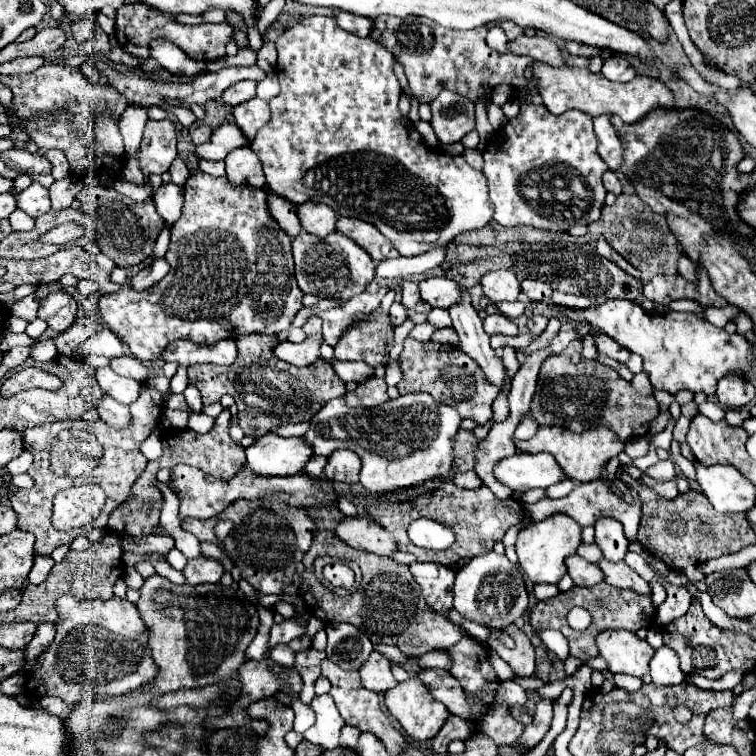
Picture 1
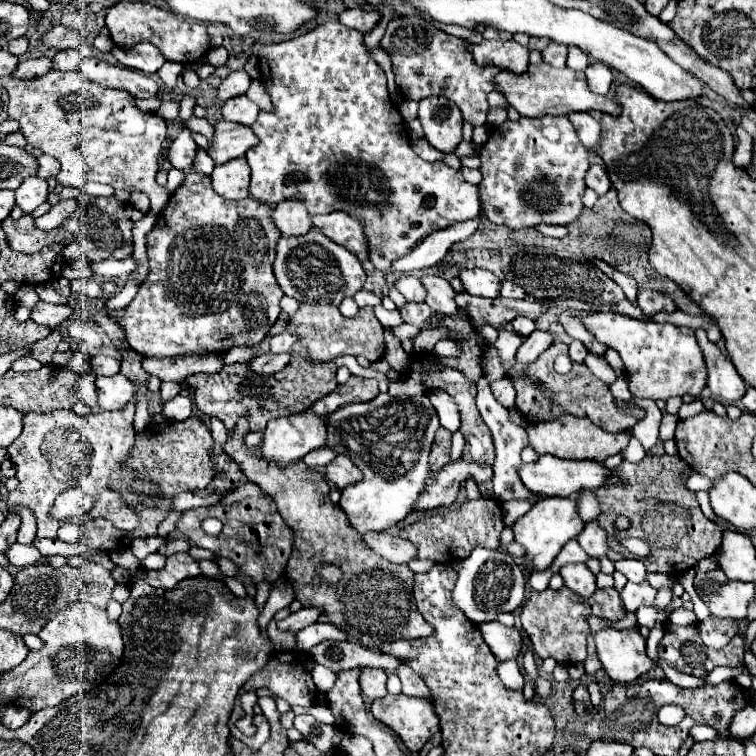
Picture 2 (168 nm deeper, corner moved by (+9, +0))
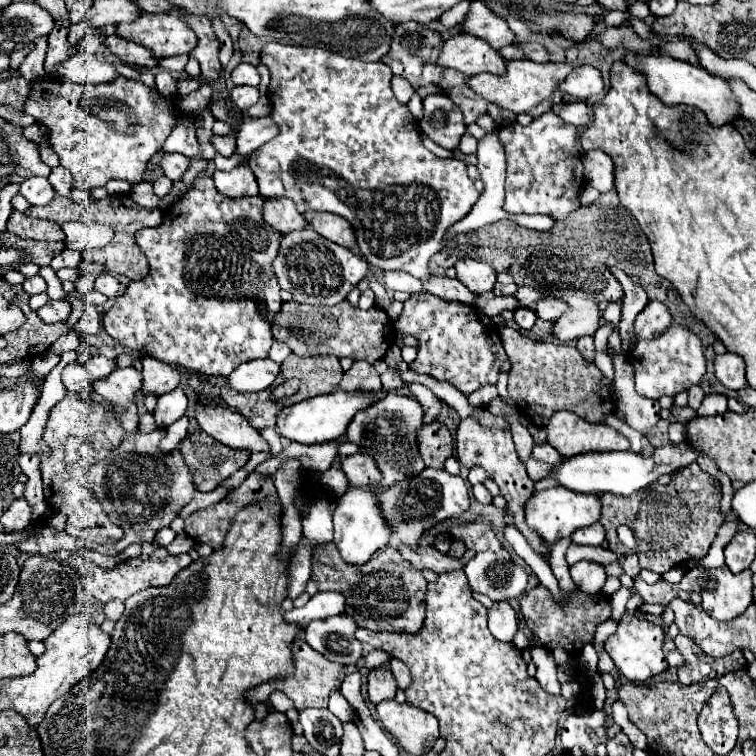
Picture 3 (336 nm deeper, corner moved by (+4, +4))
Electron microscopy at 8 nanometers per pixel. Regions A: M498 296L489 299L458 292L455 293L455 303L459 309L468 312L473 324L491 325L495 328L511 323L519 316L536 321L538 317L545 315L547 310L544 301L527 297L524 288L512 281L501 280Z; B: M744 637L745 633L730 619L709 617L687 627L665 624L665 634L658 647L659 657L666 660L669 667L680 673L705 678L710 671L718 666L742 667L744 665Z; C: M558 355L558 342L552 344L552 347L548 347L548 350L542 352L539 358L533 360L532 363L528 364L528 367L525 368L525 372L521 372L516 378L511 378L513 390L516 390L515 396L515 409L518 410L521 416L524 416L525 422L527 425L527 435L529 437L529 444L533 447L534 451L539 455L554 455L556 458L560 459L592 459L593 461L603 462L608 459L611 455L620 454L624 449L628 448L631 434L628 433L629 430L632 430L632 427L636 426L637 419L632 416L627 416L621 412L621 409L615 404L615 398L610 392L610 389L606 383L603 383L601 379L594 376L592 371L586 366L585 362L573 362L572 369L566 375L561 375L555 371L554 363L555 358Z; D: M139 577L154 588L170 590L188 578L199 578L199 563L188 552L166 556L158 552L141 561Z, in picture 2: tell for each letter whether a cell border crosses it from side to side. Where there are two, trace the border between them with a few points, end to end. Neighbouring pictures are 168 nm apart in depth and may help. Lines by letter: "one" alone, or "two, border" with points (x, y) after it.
A: two, border (499, 297), (513, 298), (526, 297)
B: two, border (697, 624), (696, 631), (700, 641), (710, 649), (722, 648), (736, 635), (743, 639)
C: two, border (527, 425), (552, 420), (556, 416), (569, 413), (586, 417), (607, 432), (627, 432)
D: two, border (167, 557), (164, 564), (159, 568), (149, 569), (142, 567)

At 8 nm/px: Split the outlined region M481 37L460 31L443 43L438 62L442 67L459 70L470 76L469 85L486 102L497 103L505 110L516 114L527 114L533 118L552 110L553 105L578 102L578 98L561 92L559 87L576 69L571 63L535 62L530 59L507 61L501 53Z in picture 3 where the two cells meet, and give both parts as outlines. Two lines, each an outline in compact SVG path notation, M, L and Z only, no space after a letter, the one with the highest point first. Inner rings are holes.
M460 31L443 43L438 62L467 76L484 72L502 75L508 61L497 50L485 39Z
M522 59L506 62L506 73L497 75L489 72L478 73L470 76L469 85L486 102L497 103L505 110L516 114L527 114L533 118L540 117L543 113L552 110L553 105L567 102L578 102L578 98L561 92L559 87L576 69L571 63L535 62Z

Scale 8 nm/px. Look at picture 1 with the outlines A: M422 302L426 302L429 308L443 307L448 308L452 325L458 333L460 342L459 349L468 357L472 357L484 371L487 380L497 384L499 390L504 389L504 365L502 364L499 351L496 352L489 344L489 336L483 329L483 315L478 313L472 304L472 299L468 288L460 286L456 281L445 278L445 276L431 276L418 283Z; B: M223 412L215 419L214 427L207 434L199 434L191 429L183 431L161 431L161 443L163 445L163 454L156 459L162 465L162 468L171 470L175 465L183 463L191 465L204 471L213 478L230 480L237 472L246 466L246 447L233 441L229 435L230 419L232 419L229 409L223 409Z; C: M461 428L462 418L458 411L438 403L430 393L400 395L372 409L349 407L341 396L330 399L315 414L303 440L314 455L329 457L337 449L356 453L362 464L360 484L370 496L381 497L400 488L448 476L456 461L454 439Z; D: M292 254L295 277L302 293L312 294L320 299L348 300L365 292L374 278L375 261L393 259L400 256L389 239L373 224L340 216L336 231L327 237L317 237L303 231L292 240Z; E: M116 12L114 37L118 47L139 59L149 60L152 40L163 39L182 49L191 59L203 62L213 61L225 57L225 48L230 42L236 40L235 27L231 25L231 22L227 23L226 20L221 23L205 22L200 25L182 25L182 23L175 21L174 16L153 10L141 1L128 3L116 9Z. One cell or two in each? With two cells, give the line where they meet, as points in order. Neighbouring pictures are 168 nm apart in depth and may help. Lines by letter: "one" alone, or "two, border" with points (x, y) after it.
A: two, border (460, 286), (462, 300), (455, 305), (447, 307)
B: one
C: one
D: two, border (336, 231), (338, 230), (352, 238), (373, 260)
E: one

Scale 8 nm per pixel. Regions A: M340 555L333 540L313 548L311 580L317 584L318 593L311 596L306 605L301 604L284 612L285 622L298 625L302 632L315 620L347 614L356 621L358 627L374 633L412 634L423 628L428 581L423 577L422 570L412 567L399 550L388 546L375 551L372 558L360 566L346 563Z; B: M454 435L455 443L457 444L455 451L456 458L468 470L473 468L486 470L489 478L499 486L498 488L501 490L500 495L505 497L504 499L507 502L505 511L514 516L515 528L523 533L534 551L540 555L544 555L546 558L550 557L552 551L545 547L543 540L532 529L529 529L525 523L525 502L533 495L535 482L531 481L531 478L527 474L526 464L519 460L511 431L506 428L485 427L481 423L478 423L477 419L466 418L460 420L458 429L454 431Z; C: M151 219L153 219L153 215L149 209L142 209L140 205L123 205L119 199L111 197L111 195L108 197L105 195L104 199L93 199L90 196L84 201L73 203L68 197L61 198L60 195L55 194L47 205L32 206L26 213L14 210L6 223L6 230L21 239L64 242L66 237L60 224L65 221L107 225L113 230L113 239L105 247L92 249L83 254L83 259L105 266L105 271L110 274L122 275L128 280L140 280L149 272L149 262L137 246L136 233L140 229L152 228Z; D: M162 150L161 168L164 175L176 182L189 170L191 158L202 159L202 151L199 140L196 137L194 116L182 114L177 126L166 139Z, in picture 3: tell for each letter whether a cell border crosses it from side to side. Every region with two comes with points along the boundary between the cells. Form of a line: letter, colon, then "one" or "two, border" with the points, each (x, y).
A: two, border (318, 592), (337, 592), (344, 599), (344, 613)
B: one
C: two, border (25, 214), (51, 220), (59, 224)
D: two, border (164, 152), (178, 151), (190, 158)

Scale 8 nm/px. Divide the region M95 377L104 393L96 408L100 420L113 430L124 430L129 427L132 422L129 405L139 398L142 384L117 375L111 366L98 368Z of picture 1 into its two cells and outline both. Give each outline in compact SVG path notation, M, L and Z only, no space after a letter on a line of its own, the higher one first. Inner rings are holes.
M111 366L95 371L95 377L104 395L110 396L123 405L131 405L140 395L142 384L128 377L117 375Z
M103 394L101 402L99 402L96 409L100 420L103 420L113 430L124 430L132 422L129 406L115 401L115 399L110 398L108 395Z

